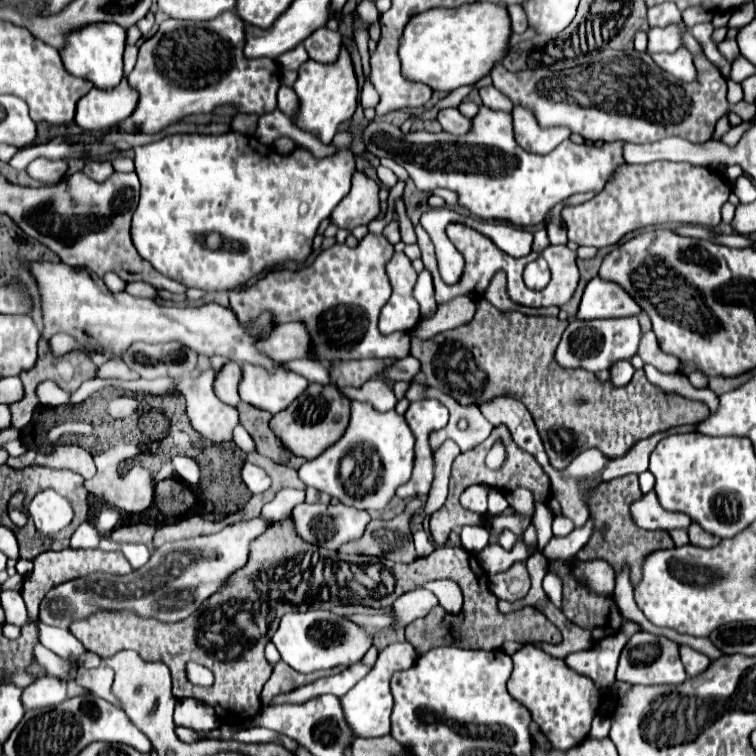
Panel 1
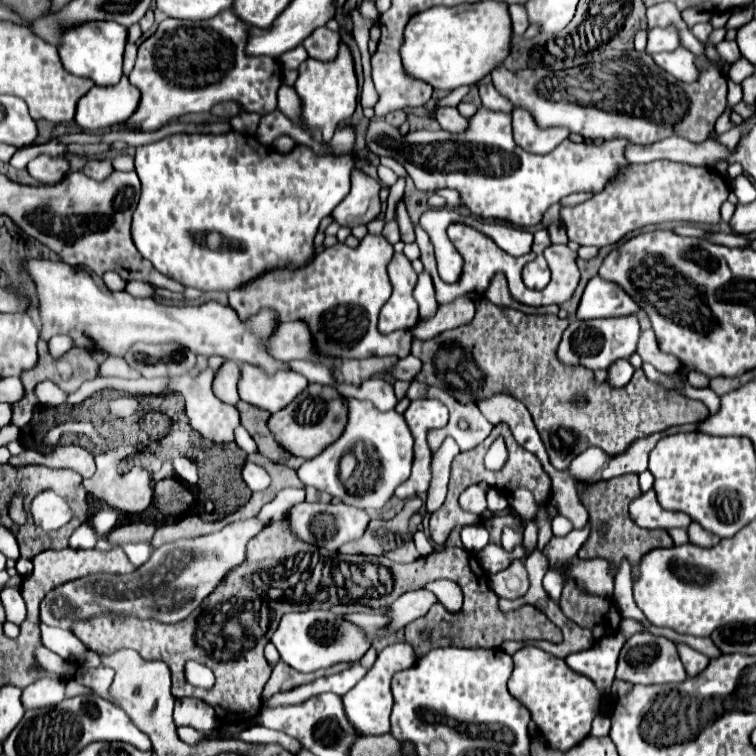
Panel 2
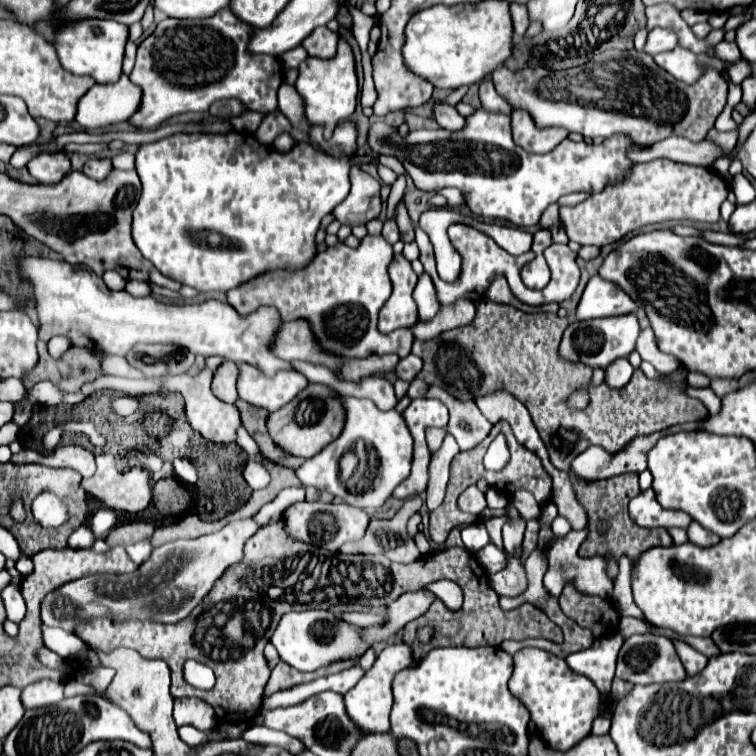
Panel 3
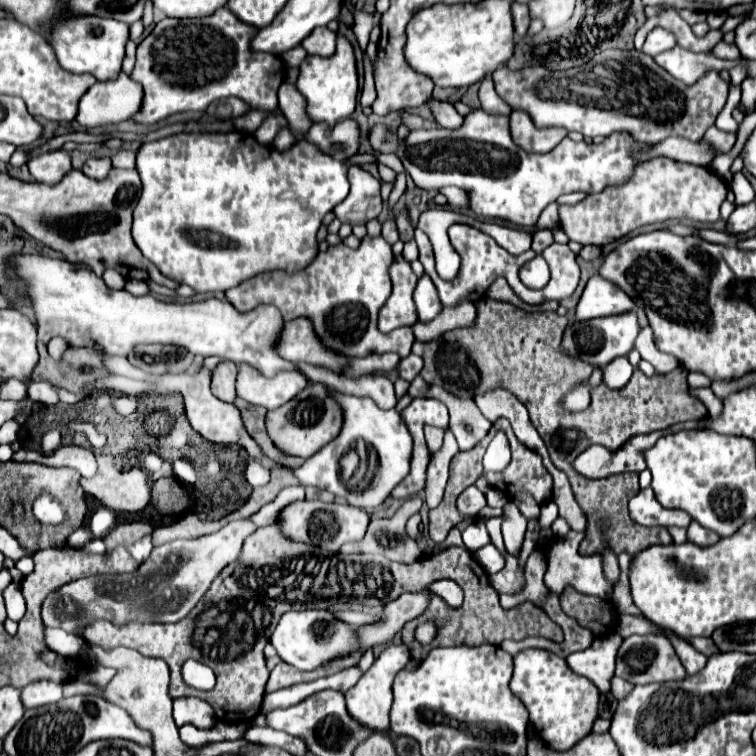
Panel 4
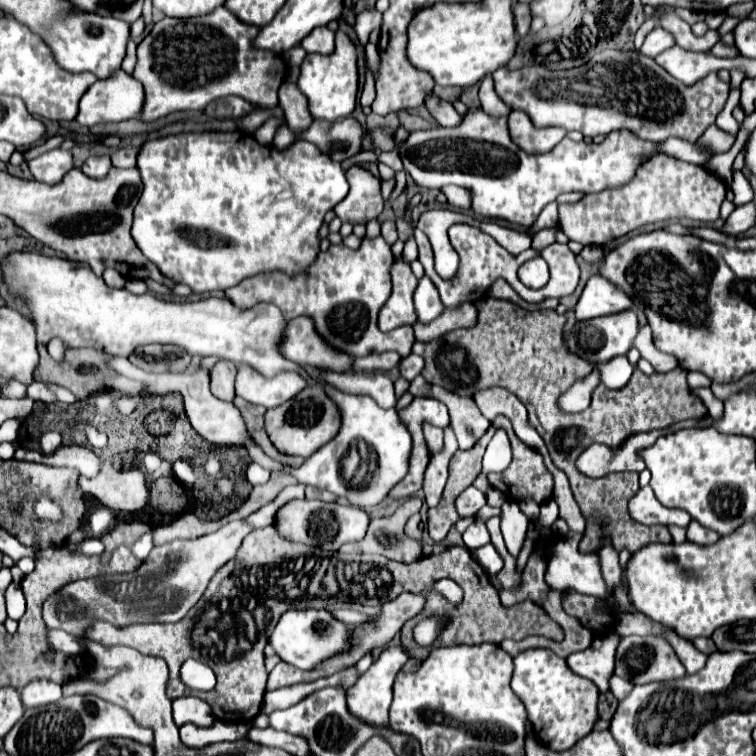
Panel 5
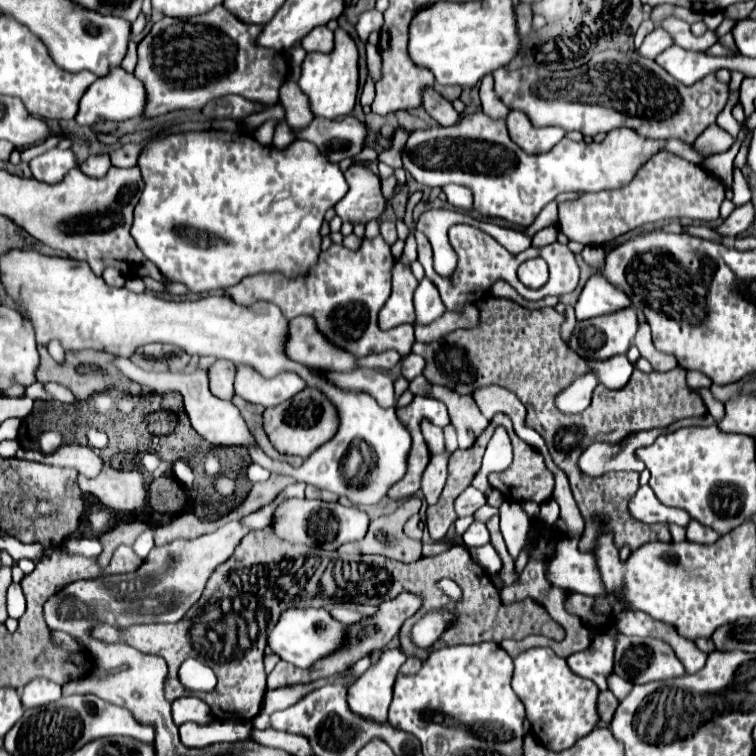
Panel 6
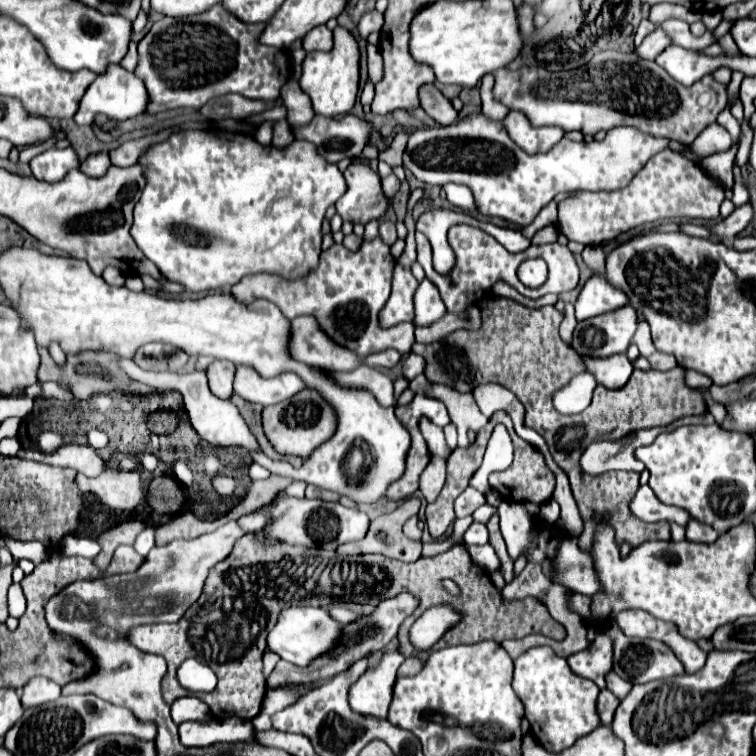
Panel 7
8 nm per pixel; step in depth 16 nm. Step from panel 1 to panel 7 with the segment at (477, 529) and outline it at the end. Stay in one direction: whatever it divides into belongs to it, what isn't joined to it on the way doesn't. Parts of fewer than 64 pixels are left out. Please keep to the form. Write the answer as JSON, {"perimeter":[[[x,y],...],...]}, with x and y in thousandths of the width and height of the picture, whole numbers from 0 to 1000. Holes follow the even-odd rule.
{"perimeter":[[[627,690],[627,693],[616,701],[616,706],[614,706],[614,717],[616,717],[616,722],[622,722],[622,720],[643,720],[643,717],[646,717],[643,693]]]}

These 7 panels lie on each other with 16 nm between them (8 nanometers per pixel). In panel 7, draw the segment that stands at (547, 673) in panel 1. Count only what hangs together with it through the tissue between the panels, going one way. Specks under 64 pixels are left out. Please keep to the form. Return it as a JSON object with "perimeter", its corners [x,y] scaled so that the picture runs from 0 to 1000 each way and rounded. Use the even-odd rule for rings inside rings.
{"perimeter":[[[712,854],[693,862],[680,876],[680,899],[677,910],[683,921],[693,931],[693,947],[701,955],[701,968],[709,981],[725,995],[743,995],[754,989],[765,976],[780,971],[786,963],[794,960],[794,950],[788,942],[788,926],[794,910],[762,894],[754,884],[749,870],[733,865],[725,854]]]}

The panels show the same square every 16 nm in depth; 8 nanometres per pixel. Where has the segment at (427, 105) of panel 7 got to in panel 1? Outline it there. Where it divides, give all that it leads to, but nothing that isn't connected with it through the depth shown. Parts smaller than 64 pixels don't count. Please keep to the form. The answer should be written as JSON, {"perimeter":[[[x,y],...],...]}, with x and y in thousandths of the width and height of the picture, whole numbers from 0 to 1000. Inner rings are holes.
{"perimeter":[[[587,143],[587,146],[582,146],[579,148],[579,153],[577,153],[577,159],[582,161],[582,167],[585,167],[585,172],[590,172],[590,175],[595,175],[595,177],[616,177],[619,172],[622,172],[622,161],[619,161],[619,156],[614,156],[608,148],[606,148],[606,143]]]}

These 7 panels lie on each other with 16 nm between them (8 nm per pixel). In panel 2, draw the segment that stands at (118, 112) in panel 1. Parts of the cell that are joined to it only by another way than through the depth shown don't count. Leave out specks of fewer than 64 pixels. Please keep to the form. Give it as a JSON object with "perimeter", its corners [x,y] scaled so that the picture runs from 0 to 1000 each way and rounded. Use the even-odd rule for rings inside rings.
{"perimeter":[[[161,101],[151,114],[122,114],[103,135],[101,161],[111,172],[130,172],[167,161],[185,138],[185,119]]]}

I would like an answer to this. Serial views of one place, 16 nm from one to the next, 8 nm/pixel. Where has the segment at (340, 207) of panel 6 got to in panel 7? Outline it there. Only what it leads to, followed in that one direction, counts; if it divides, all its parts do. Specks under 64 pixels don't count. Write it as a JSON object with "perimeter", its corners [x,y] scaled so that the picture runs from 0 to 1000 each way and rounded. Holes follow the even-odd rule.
{"perimeter":[[[468,212],[455,225],[455,235],[458,254],[444,267],[447,283],[468,296],[487,296],[487,291],[503,291],[511,283],[516,265],[511,262],[508,272],[508,254],[500,228],[495,228],[487,217]]]}

